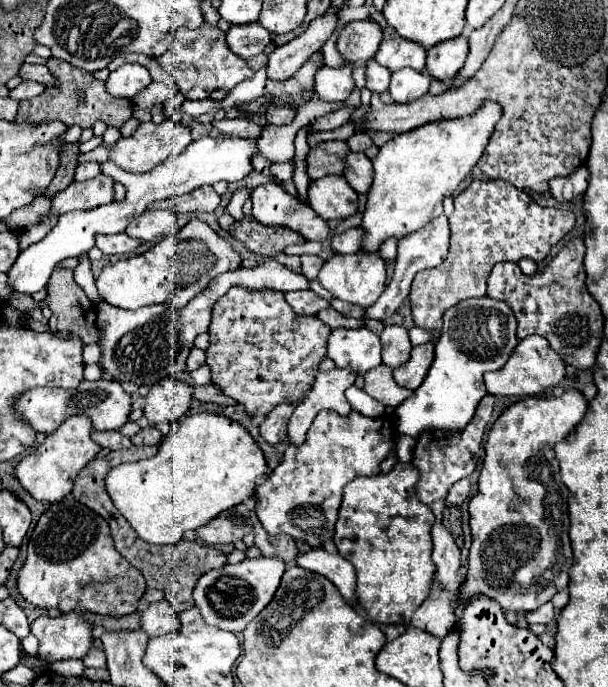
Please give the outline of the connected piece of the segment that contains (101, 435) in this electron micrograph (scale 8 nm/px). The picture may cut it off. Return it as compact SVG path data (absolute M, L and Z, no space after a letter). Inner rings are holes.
M92 432L92 438L94 442L98 442L100 446L106 446L110 450L122 450L122 448L130 448L132 442L130 438L122 436L120 432Z

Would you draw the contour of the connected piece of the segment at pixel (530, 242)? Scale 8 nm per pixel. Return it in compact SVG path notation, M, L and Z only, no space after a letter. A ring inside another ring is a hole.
M474 180L464 192L460 192L454 198L454 212L448 218L450 220L450 250L446 260L436 266L428 268L424 272L418 272L412 288L410 288L410 306L416 326L424 326L428 330L434 330L440 334L442 328L442 314L452 308L454 304L486 294L486 278L496 262L518 262L520 258L532 258L534 262L542 262L548 252L574 228L574 212L572 210L560 210L560 208L542 208L538 206L528 192L516 190L512 184L504 180Z

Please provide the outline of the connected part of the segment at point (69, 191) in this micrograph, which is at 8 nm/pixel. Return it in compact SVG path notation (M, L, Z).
M106 174L84 182L72 182L68 188L52 198L52 214L64 214L70 210L90 210L114 200L114 180Z

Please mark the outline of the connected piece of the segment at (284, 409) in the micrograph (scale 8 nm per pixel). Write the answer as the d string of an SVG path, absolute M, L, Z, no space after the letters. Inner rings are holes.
M280 404L266 416L264 424L260 426L260 434L270 446L276 446L278 442L288 438L286 426L288 426L288 420L292 416L292 410L294 410L292 404Z

